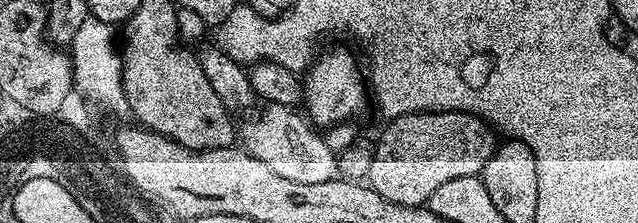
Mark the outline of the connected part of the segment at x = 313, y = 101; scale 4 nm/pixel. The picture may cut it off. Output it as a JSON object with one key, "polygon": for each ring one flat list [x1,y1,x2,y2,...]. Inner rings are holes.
{"polygon":[[330,50,327,54,319,53,311,61,302,82,301,101,306,102,304,114,315,127,331,126,337,128,349,123,366,106,368,86,364,74,358,71,354,58,346,50],[319,57,319,58,318,58],[306,77,306,78,305,78]]}

